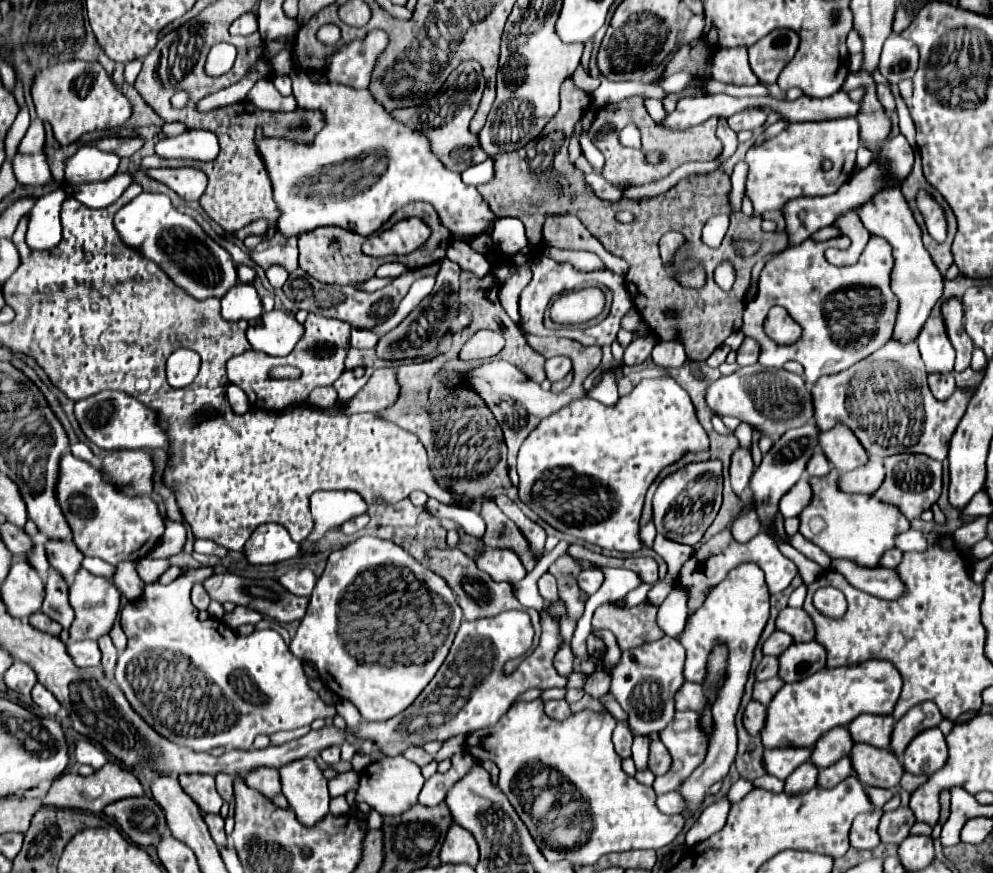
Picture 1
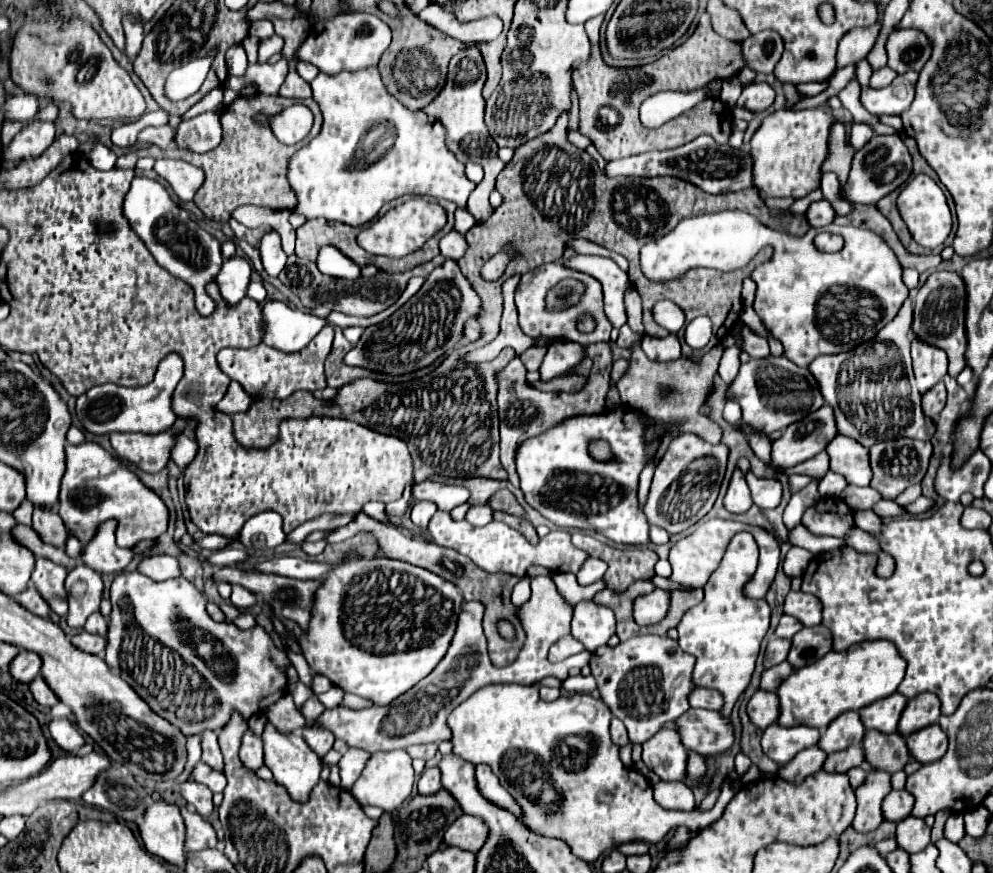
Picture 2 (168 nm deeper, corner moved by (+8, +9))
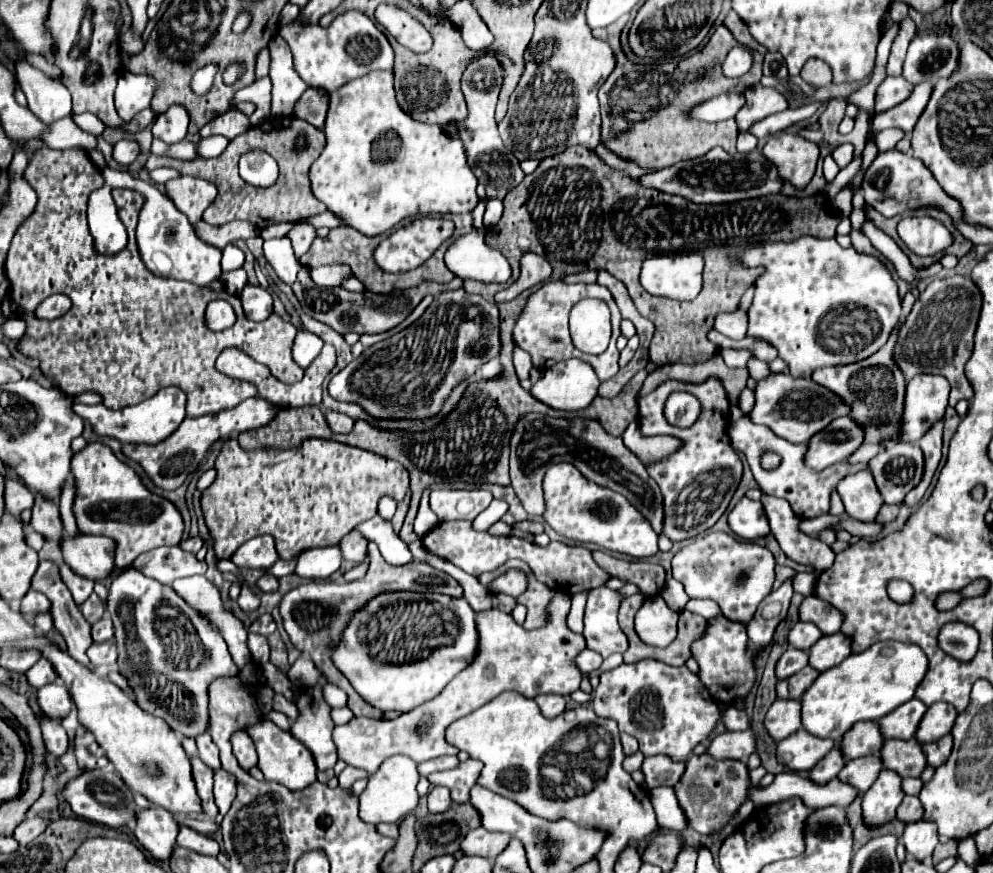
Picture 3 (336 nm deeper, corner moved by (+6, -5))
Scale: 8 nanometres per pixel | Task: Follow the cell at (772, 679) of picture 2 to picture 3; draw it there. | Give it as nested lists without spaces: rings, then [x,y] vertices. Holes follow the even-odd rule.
[[[804,667],[796,675],[782,679],[778,683],[778,697],[780,699],[800,699],[804,695],[804,691],[816,681],[818,675],[820,675],[820,671],[816,671],[814,667]]]

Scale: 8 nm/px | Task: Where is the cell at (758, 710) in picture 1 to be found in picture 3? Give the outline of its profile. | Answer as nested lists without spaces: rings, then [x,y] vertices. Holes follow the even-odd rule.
[[[796,699],[774,701],[766,713],[764,727],[776,741],[796,733],[800,729],[800,701]]]

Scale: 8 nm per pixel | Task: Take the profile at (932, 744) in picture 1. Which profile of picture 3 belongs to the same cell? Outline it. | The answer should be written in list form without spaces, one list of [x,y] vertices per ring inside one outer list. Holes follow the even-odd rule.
[[[944,735],[934,743],[924,743],[924,753],[926,753],[928,765],[932,767],[940,767],[948,759],[950,751],[952,751],[952,735]]]

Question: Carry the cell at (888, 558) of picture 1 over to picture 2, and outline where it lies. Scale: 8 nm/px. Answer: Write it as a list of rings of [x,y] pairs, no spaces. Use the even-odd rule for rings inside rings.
[[[854,529],[848,539],[846,539],[846,545],[854,547],[854,551],[860,551],[860,553],[882,553],[880,545],[878,545],[878,539],[872,535],[872,533],[866,533],[862,529]]]

